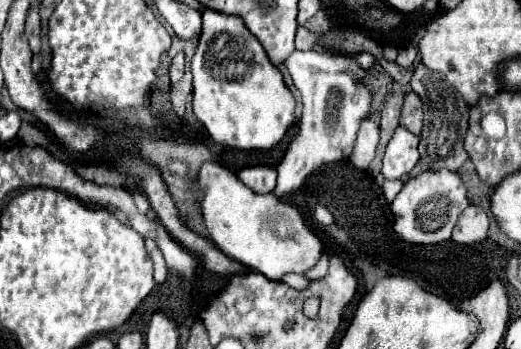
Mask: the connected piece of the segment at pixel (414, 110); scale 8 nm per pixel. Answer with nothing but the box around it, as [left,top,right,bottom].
[401,93,423,135]

